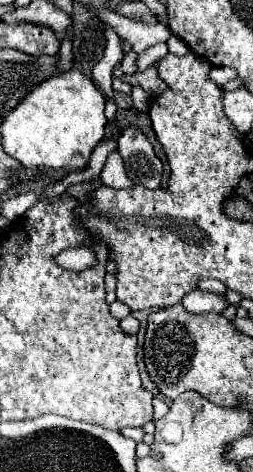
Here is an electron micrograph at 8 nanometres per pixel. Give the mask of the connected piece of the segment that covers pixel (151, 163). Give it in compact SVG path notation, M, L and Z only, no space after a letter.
M134 125L124 127L118 141L118 153L124 159L126 175L146 189L160 189L162 161L156 157L148 137Z

